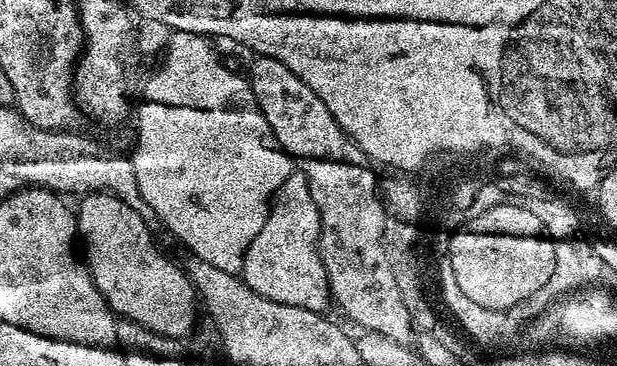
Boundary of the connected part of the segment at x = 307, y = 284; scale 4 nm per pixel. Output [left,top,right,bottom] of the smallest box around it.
[240,171,330,310]

